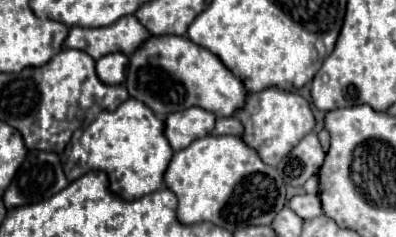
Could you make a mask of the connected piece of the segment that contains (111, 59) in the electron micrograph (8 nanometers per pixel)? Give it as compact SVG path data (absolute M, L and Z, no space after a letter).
M109 53L95 63L95 69L103 83L119 85L125 81L127 63L129 63L129 57L125 53Z

